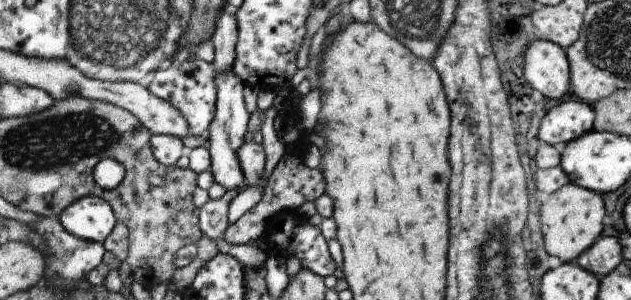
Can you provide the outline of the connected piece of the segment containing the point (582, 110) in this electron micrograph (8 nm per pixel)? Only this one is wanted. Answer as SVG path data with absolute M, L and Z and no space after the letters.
M574 97L564 99L550 108L539 121L538 141L562 147L593 129L591 105L580 103Z

